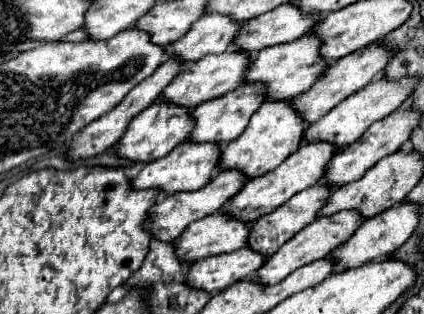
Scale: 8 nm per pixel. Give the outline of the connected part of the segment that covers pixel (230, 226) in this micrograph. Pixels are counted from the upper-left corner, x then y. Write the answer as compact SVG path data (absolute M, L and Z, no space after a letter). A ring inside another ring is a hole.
M227 212L205 216L191 224L177 242L177 256L185 262L233 252L247 246L249 222L235 220Z

